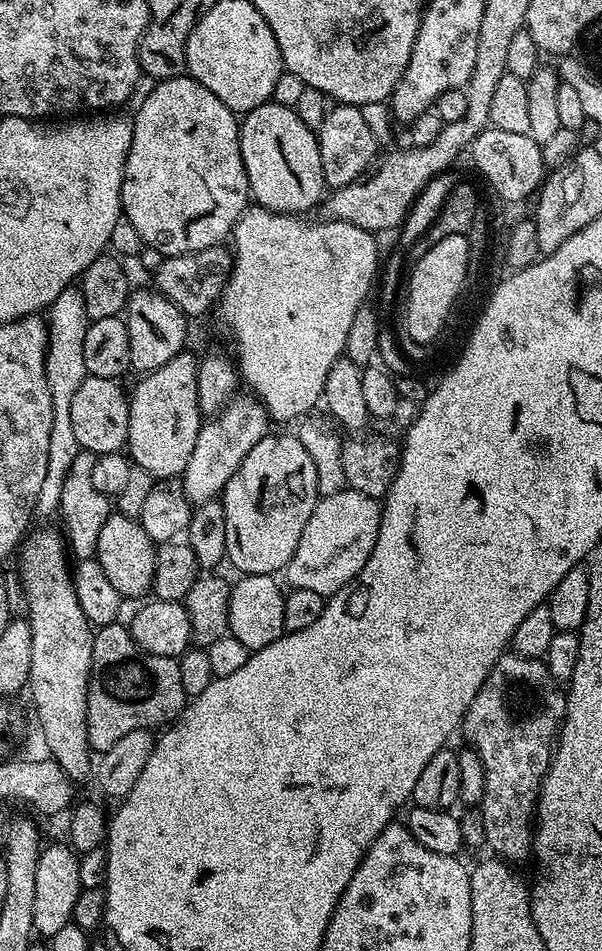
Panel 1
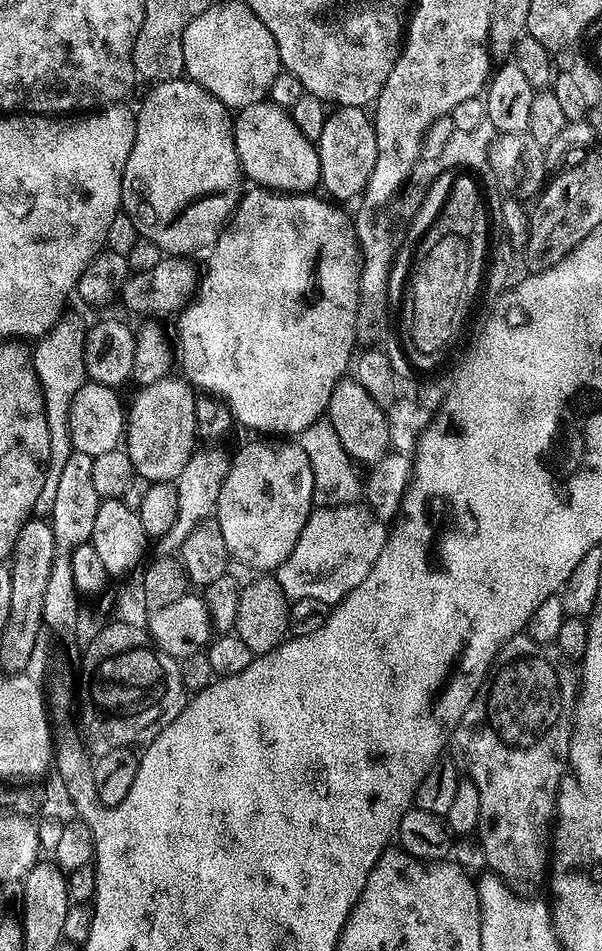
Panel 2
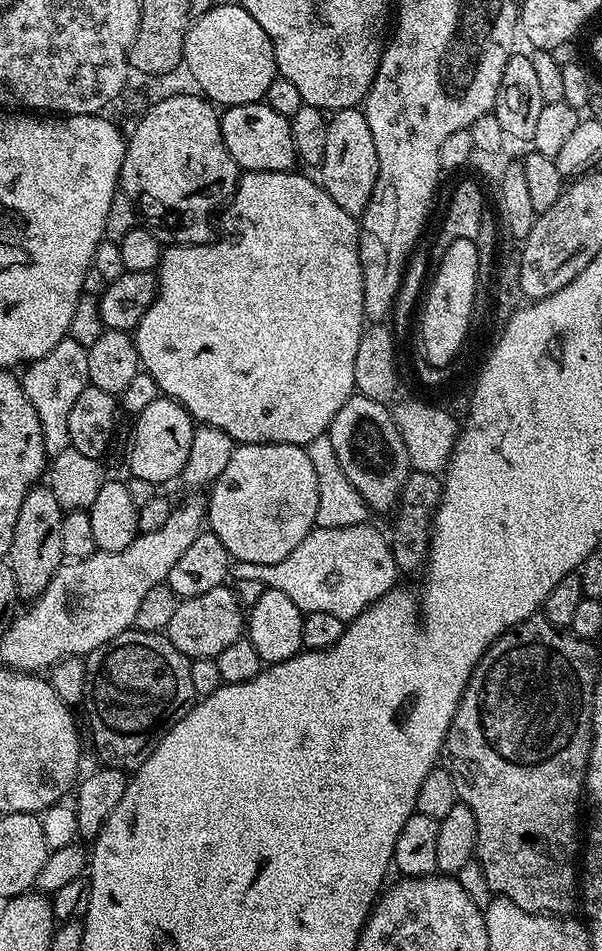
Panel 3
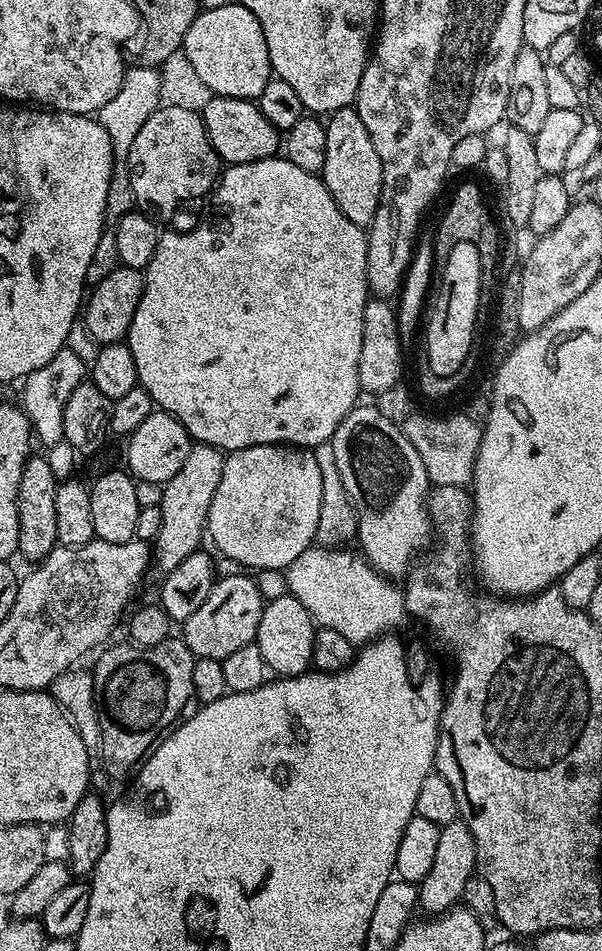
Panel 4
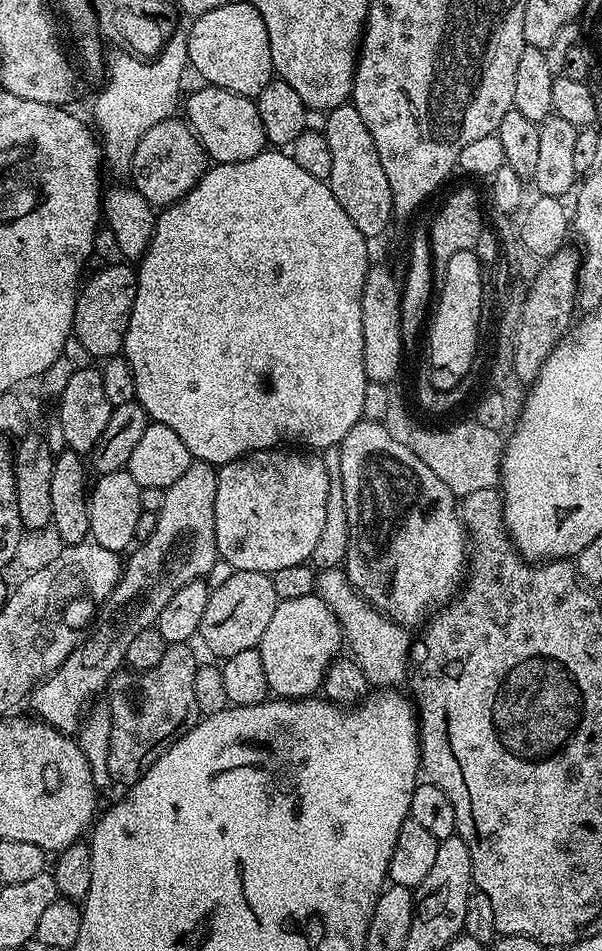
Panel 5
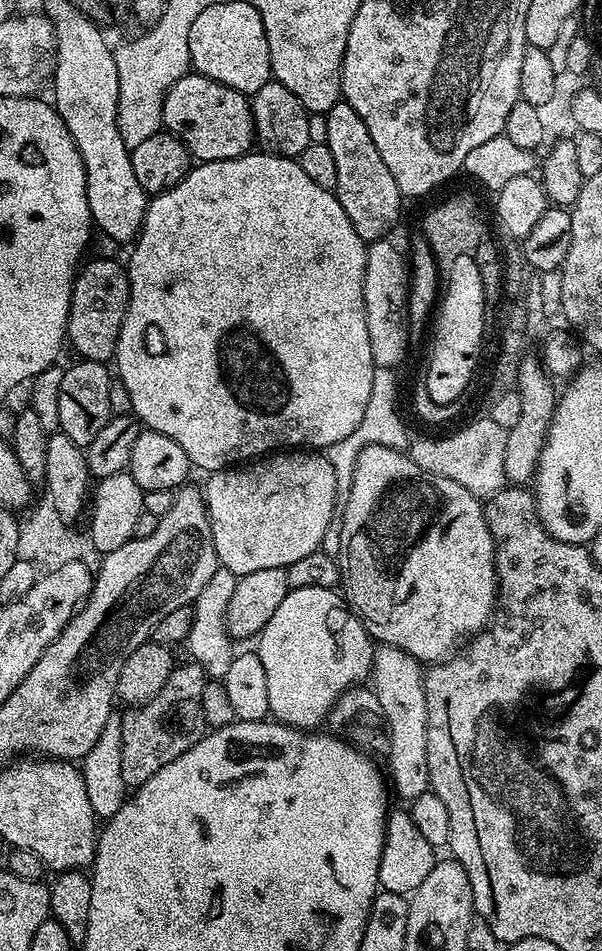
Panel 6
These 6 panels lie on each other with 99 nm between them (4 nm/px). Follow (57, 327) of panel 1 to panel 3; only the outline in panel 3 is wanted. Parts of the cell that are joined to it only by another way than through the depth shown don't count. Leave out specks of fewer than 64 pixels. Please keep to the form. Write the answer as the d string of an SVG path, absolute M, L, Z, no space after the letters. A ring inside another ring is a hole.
M72 336L65 337L62 342L54 346L53 350L50 350L50 353L27 365L21 375L24 393L34 406L34 410L37 411L39 421L42 422L44 451L45 455L50 458L71 447L69 442L71 407L74 406L78 395L82 394L82 390L89 387L87 347L73 338Z

